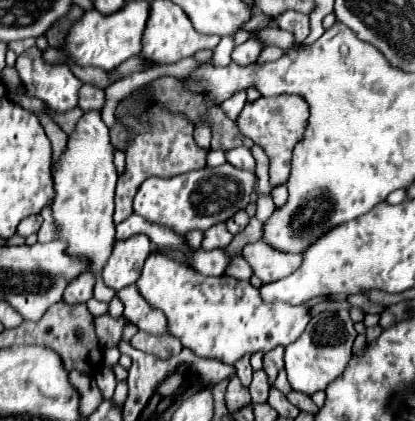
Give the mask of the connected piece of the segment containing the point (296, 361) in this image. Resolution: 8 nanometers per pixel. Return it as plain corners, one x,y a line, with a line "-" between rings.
328,309
314,315
304,329
304,333
286,349
286,375
294,391
312,397
316,391
324,391
332,381
336,381
352,359
352,343
356,339
356,329
352,325
350,313
340,309

